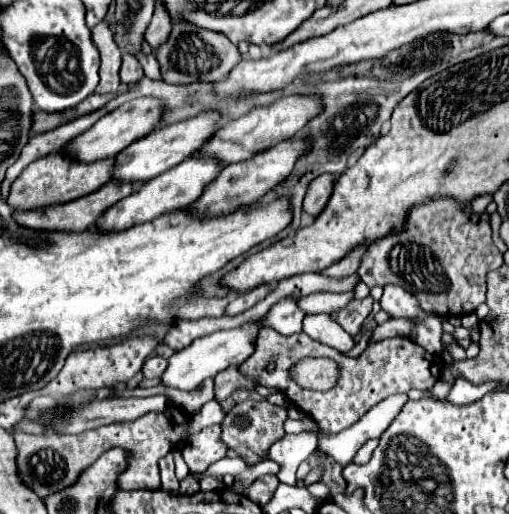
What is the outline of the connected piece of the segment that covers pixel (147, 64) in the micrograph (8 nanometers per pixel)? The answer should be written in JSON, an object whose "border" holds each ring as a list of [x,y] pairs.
{"border":[[[142,51],[138,52],[136,58],[140,62],[145,76],[152,80],[161,80],[161,74],[159,74],[159,64],[157,64],[157,58],[153,54],[145,56]]]}

